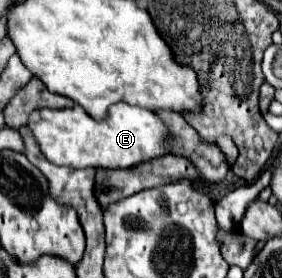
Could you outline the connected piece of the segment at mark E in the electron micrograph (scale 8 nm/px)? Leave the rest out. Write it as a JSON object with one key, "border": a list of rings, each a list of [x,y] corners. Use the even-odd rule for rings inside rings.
{"border":[[[125,102],[115,104],[107,120],[101,122],[93,120],[81,106],[69,110],[35,110],[29,118],[29,128],[49,162],[71,168],[133,168],[151,158],[167,156],[171,140],[169,128],[155,112]]]}

